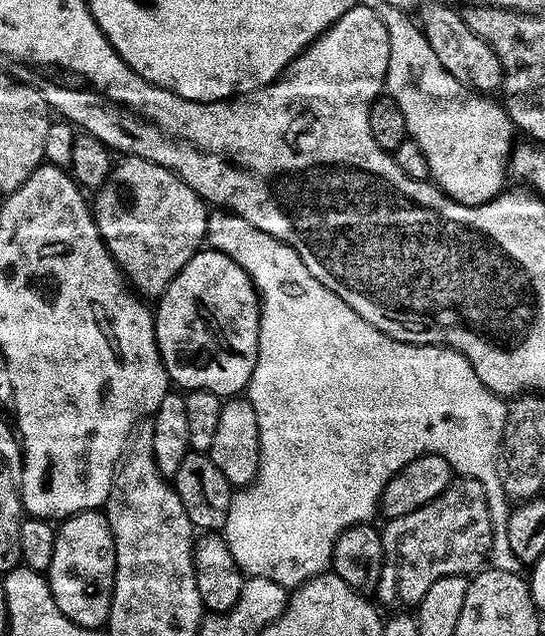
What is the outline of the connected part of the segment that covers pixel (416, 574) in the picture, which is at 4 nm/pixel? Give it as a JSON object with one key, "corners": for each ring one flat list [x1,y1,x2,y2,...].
{"corners":[[457,478,434,500,428,501,427,506,419,506,419,510,411,510,411,514,394,520,385,520,385,528,380,529,383,566,375,593,376,603,393,608,389,610,415,606,439,578,468,577,476,573,486,563,485,555,493,544,493,516,487,506,485,485]]}

